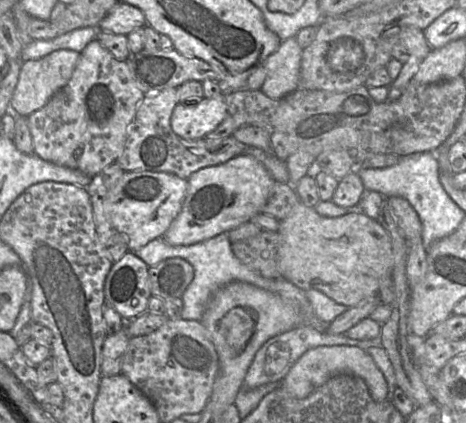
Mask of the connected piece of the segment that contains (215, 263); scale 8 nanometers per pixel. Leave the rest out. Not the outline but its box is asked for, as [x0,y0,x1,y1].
[134,232,319,326]

